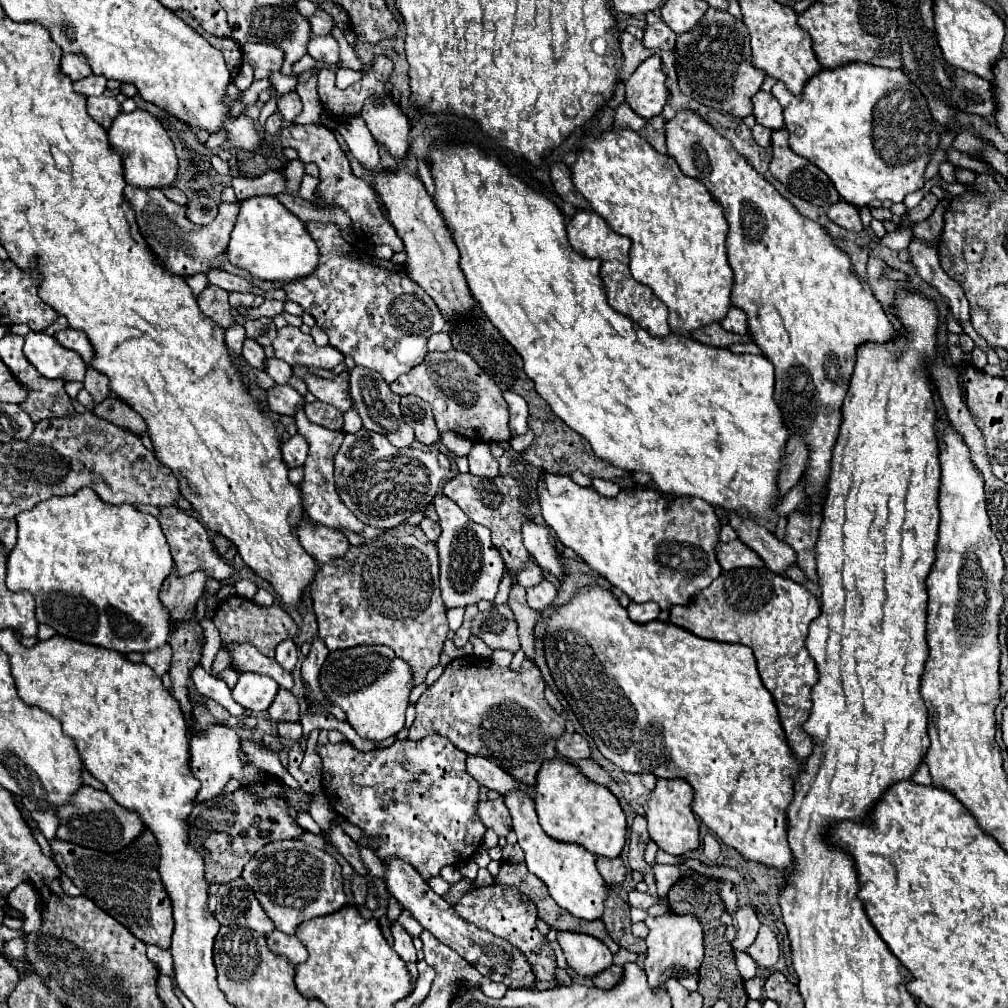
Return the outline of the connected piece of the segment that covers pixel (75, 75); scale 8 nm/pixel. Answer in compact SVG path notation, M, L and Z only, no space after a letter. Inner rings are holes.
M70 53L70 55L62 57L62 73L68 75L72 81L78 81L78 79L84 79L84 77L92 75L92 69L82 55Z

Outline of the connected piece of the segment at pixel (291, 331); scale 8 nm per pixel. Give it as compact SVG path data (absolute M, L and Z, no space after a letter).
M286 325L278 329L278 337L272 343L274 353L278 359L290 365L308 365L320 369L334 369L338 363L344 361L344 355L334 349L332 345L318 347L312 335L304 335L298 327Z

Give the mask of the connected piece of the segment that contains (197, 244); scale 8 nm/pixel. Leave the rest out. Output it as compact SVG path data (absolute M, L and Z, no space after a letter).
M126 185L124 197L130 201L130 205L134 205L140 233L148 241L154 255L166 265L166 269L186 277L198 271L204 273L208 267L220 267L220 253L228 245L234 221L240 211L240 203L220 203L220 213L214 223L202 227L186 217L186 207L170 201L160 189L138 189Z

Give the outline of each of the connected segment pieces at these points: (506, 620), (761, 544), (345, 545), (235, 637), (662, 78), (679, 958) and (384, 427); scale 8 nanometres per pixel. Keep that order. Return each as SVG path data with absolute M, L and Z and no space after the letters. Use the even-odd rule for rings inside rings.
M496 605L492 611L482 611L472 621L472 633L476 633L490 649L508 649L516 653L520 649L518 625L508 605Z
M730 513L730 525L738 533L740 541L756 551L774 573L784 575L788 567L796 565L796 551L788 543L776 539L766 527L752 519L742 519L736 513Z
M308 517L298 525L298 539L300 545L318 563L332 563L336 559L342 559L350 549L350 543L342 533L336 533L336 529L324 529L322 525L308 521Z
M230 595L226 601L218 603L218 609L214 613L214 625L218 627L224 645L250 643L266 657L274 657L276 645L282 643L284 639L292 639L296 635L296 623L288 615L288 611L284 611L280 607L280 603L274 603L270 607L262 607L250 599L240 597L240 595Z
M652 55L642 61L626 81L626 101L640 117L652 119L662 113L666 99L668 87L666 73L662 71L662 59Z
M664 913L658 917L646 917L644 921L650 929L646 937L646 961L644 961L644 971L648 975L650 987L656 991L660 977L668 971L686 971L686 973L698 973L704 951L702 951L702 927L698 919L692 915L674 915L674 913Z
M354 367L350 371L350 393L352 393L352 399L356 401L356 411L360 413L366 429L376 431L376 433L384 433L394 447L410 447L412 445L414 433L412 433L412 429L408 429L408 425L402 419L400 395L392 393L390 385L380 377L380 373Z

